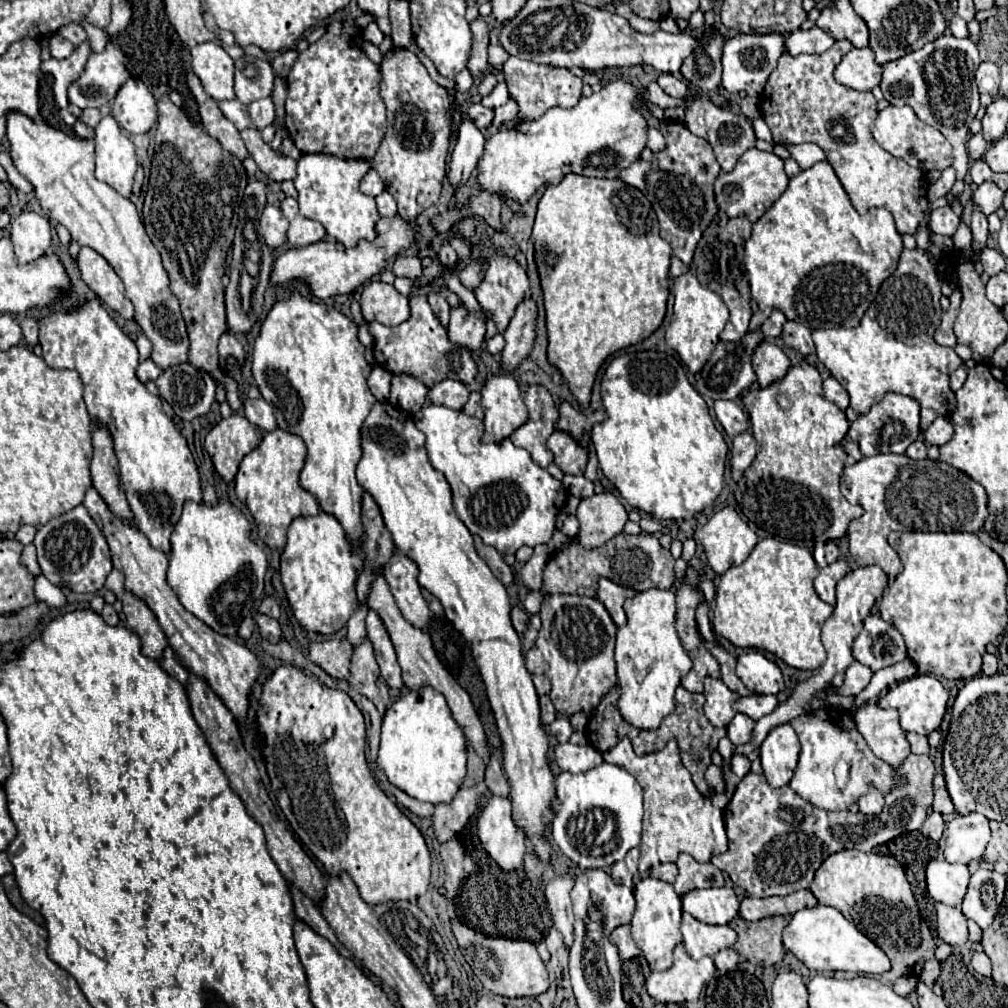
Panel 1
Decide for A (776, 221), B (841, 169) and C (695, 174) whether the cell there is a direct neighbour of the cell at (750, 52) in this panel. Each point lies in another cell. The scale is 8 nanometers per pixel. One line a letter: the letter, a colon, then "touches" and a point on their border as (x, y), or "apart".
A: apart
B: touches (774, 69)
C: apart

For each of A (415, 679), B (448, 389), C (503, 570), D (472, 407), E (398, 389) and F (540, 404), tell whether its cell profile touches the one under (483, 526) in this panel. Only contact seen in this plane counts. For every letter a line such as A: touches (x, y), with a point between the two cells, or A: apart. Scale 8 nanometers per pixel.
A: apart
B: touches (444, 405)
C: touches (488, 544)
D: touches (472, 415)
E: touches (419, 409)
F: touches (528, 451)

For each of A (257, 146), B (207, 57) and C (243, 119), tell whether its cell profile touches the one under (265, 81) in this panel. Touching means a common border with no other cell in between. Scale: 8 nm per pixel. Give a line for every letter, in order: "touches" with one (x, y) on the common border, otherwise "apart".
A: apart
B: touches (233, 80)
C: touches (241, 101)

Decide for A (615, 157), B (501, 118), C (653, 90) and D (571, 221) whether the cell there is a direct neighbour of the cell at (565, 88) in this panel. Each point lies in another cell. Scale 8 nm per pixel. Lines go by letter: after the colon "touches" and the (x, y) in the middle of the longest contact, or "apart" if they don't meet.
A: touches (548, 109)
B: touches (517, 105)
C: apart
D: apart

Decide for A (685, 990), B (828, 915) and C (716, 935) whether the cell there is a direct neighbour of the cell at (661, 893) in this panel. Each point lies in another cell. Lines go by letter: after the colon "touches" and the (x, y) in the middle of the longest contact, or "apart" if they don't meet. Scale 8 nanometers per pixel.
A: touches (671, 960)
B: apart
C: touches (679, 927)

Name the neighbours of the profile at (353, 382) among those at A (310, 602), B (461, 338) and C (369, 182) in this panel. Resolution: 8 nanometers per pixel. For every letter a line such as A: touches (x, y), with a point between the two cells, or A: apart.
A: touches (342, 527)
B: apart
C: apart

